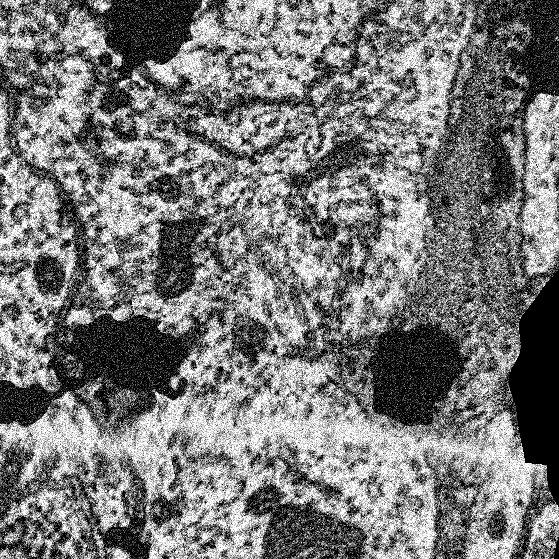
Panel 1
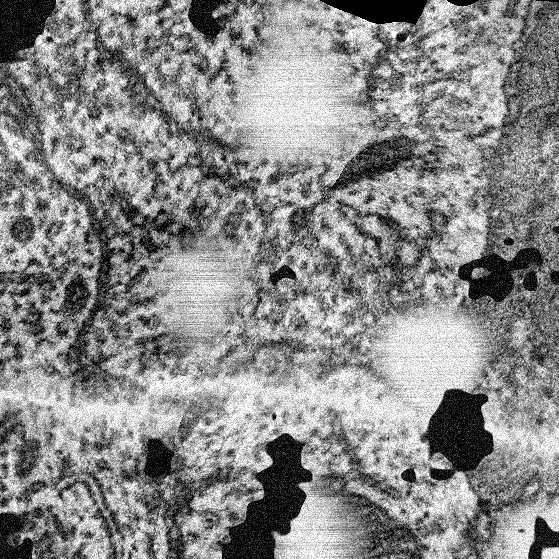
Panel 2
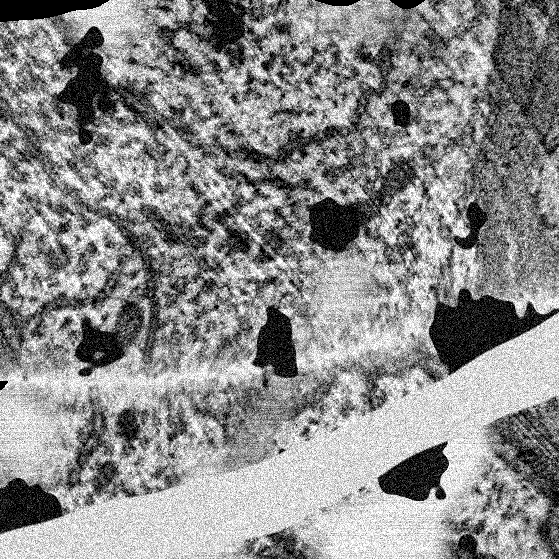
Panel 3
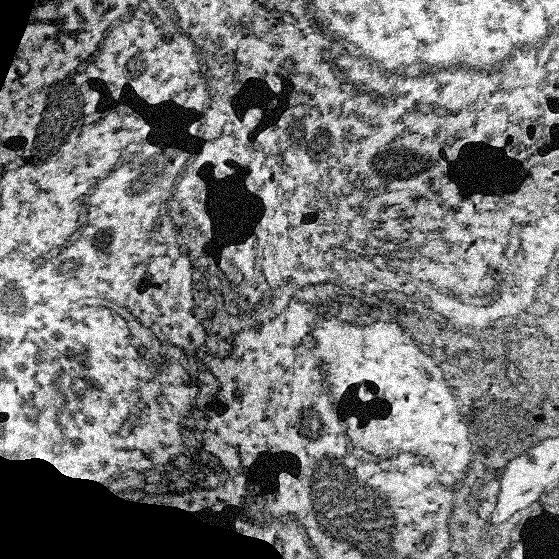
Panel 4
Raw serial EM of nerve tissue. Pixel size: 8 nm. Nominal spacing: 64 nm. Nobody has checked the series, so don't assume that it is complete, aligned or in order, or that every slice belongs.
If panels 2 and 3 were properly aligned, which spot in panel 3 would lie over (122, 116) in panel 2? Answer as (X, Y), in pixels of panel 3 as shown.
(145, 136)

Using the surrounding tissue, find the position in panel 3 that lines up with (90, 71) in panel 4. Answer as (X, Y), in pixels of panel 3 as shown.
(12, 281)

